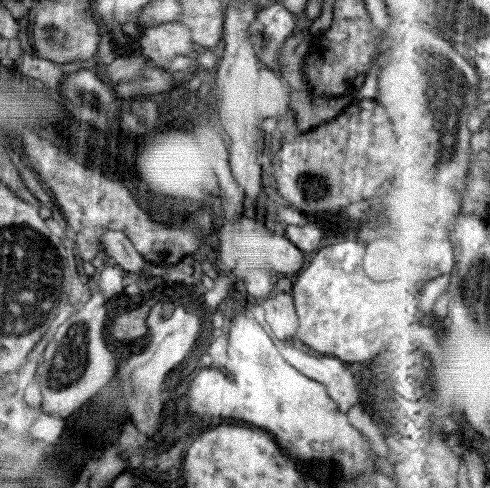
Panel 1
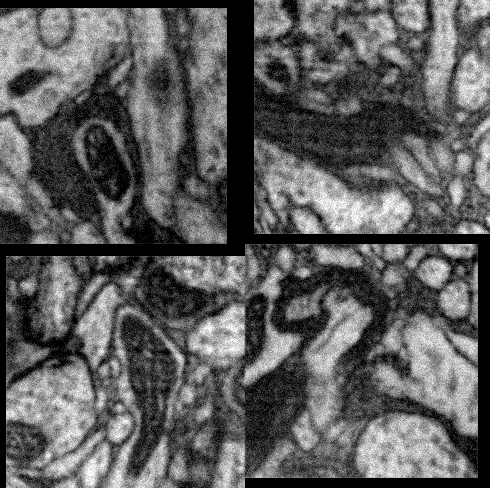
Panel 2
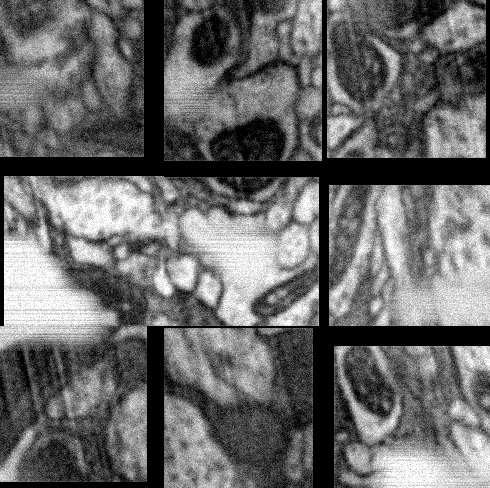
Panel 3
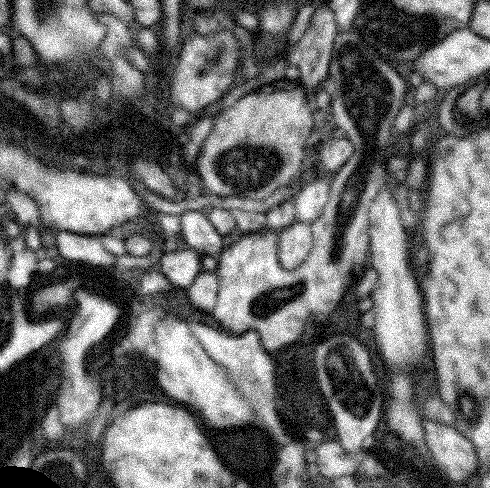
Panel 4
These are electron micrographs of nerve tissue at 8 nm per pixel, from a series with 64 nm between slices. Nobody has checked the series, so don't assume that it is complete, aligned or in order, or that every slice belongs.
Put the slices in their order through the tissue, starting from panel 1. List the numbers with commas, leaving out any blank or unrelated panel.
1, 2, 4, 3

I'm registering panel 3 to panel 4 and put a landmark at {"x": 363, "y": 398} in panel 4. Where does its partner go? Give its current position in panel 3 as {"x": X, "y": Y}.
{"x": 383, "y": 398}

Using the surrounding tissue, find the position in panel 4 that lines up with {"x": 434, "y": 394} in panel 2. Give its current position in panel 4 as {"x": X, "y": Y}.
{"x": 180, "y": 386}

